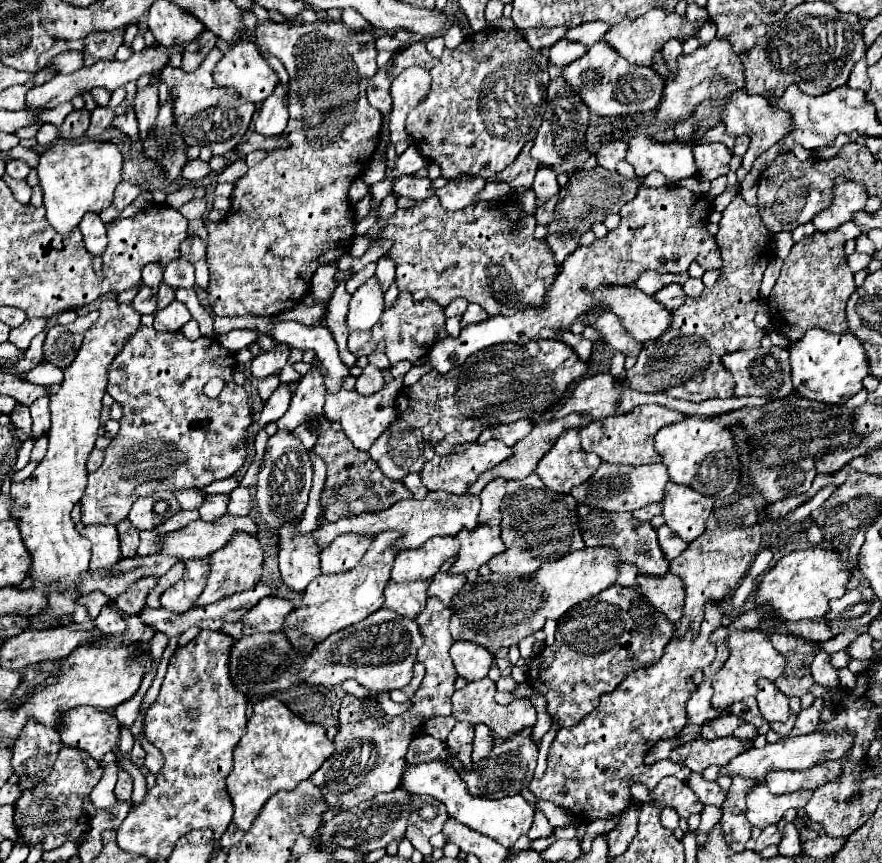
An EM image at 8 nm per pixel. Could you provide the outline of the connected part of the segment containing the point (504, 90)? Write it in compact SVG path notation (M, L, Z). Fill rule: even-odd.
M482 30L470 34L458 48L444 50L440 58L432 58L424 42L412 42L408 48L400 48L394 56L378 68L378 72L368 82L368 102L386 114L390 110L390 82L408 66L422 66L432 74L432 86L428 96L420 106L412 108L406 118L406 132L430 162L440 164L444 178L454 178L458 174L472 174L490 178L502 172L522 150L522 146L534 140L542 116L546 110L546 90L548 90L548 58L540 50L532 50L520 34L506 34L500 30Z

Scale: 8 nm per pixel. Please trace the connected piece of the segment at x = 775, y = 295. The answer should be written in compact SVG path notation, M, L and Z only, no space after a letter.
M832 230L830 234L814 234L810 240L800 240L792 246L768 298L770 314L788 340L794 342L802 338L804 332L814 326L828 330L830 334L846 330L844 308L846 300L856 290L856 284L842 250L844 242L846 238Z

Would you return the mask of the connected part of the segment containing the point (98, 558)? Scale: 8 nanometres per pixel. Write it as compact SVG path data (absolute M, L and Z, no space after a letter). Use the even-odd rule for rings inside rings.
M96 524L96 526L86 526L82 532L92 542L92 558L90 558L90 572L100 572L100 570L110 570L116 566L120 560L120 544L118 544L118 534L116 526L108 524Z

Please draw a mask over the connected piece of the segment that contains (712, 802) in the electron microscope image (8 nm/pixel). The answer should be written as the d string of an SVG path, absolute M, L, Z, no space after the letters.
M692 772L690 778L686 780L686 784L690 786L690 790L698 796L702 806L722 806L726 792L722 792L722 788L716 782L706 782L700 774Z

